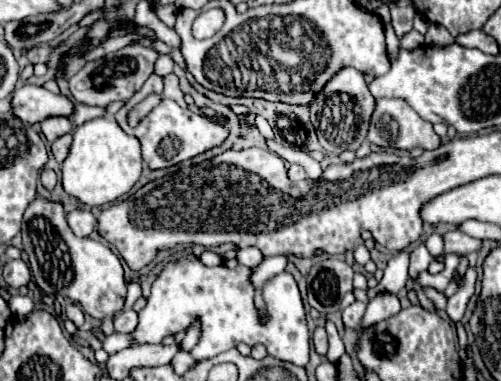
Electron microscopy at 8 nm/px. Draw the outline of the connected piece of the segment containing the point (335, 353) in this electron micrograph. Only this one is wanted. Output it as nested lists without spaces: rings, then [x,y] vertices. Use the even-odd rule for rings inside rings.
[[[327,320],[325,330],[327,332],[329,342],[329,349],[326,357],[330,362],[336,363],[345,353],[344,343],[332,321]]]

